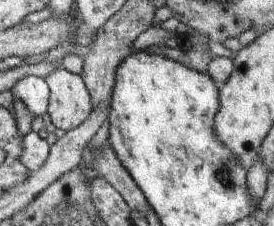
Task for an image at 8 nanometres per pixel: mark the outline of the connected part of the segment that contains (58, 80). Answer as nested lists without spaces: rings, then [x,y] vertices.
[[[59,65],[44,79],[50,88],[49,123],[66,131],[77,128],[92,111],[90,92],[81,75]]]

